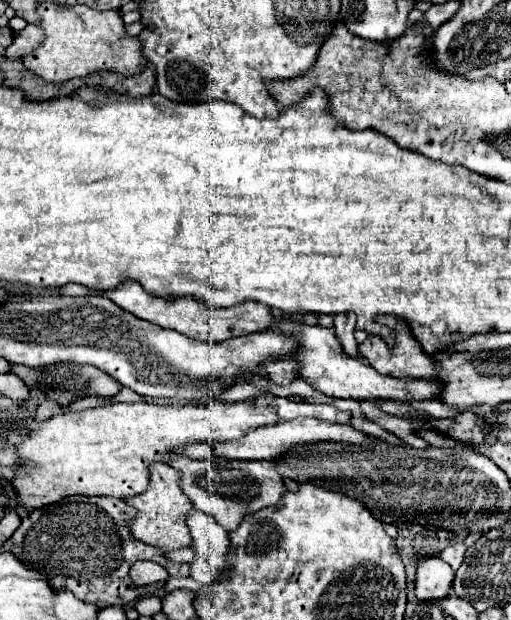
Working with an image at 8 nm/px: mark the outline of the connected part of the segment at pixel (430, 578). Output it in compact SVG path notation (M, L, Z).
M439 556L423 558L417 566L415 594L421 602L447 598L453 594L453 580L455 580L455 570Z

